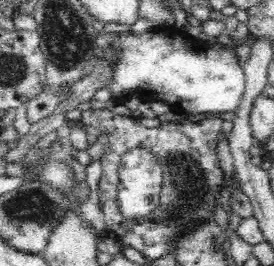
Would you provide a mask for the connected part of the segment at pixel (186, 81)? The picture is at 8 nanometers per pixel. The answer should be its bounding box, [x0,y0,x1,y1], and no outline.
[106,28,245,113]

